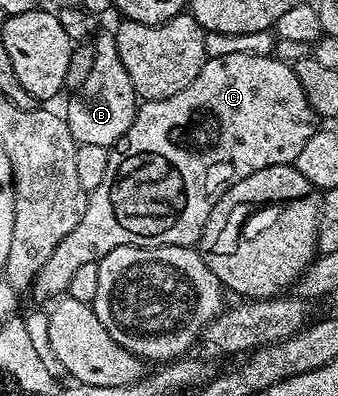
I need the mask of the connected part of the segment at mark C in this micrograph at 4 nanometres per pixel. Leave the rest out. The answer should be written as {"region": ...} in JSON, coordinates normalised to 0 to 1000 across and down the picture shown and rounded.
{"region":[[[675,134],[663,144],[612,146],[586,192],[553,220],[533,225],[533,235],[509,235],[509,245],[485,245],[482,250],[438,250],[411,268],[379,336],[337,364],[325,384],[320,437],[308,437],[308,457],[296,457],[296,477],[263,485],[249,548],[237,548],[225,578],[213,578],[213,588],[201,588],[201,598],[189,598],[189,609],[178,609],[178,619],[166,619],[166,629],[154,629],[154,649],[142,649],[142,659],[130,659],[130,679],[118,679],[118,689],[98,710],[95,737],[101,735],[107,753],[148,755],[145,760],[192,747],[207,732],[213,699],[222,689],[249,669],[287,664],[293,654],[331,639],[331,629],[355,629],[358,624],[574,624],[598,601],[604,568],[615,558],[627,528],[645,515],[651,497],[663,497],[663,487],[689,462],[707,462],[722,447],[734,447],[769,427],[793,427],[805,417],[867,414],[870,402],[888,396],[888,376],[899,376],[911,346],[923,346],[944,321],[944,303],[932,293],[923,265],[911,265],[911,245],[899,245],[899,225],[888,225],[888,205],[861,162],[831,159],[825,149],[811,146],[808,136]]]}

